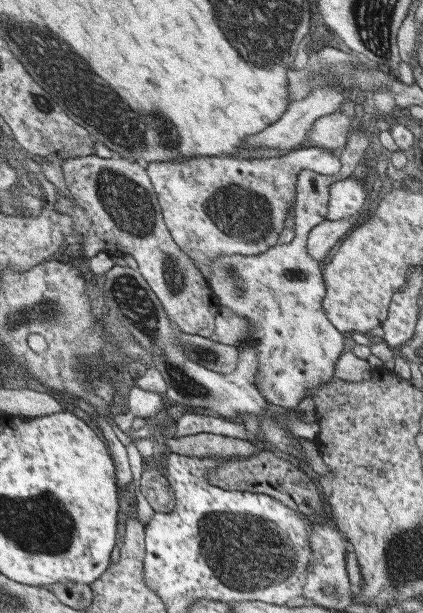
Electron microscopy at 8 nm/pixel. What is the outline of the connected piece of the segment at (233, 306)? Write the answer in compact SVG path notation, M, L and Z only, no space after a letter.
M348 136L344 147L337 152L340 169L331 176L315 174L311 171L301 171L299 182L296 183L296 205L294 210L294 238L288 244L278 244L268 247L263 253L257 255L220 255L210 261L210 275L206 282L211 287L219 308L225 307L232 315L244 318L250 322L248 337L245 343L256 348L256 374L253 384L267 403L282 408L293 408L306 398L306 394L313 387L317 387L330 379L335 372L334 363L342 352L342 333L334 328L324 316L321 301L325 296L325 286L320 278L318 262L306 254L304 240L308 232L326 219L327 201L329 200L329 184L344 180L352 174L356 164L364 156L363 151L373 142L364 136L356 138L358 144Z

